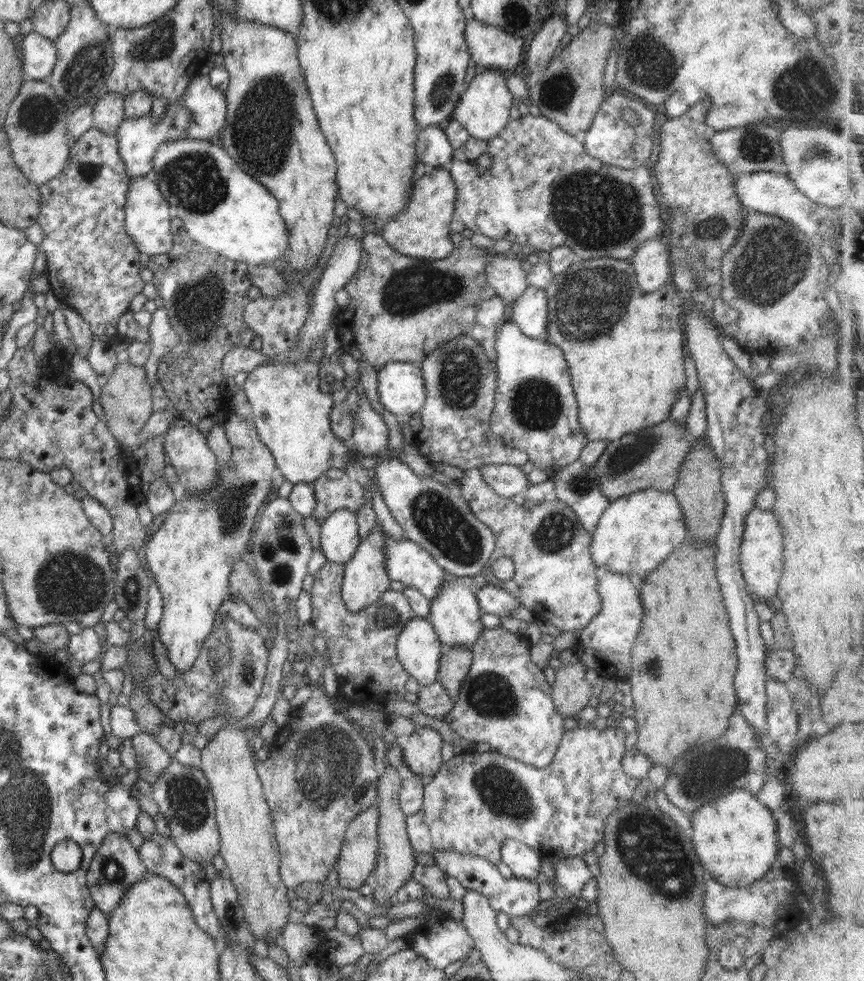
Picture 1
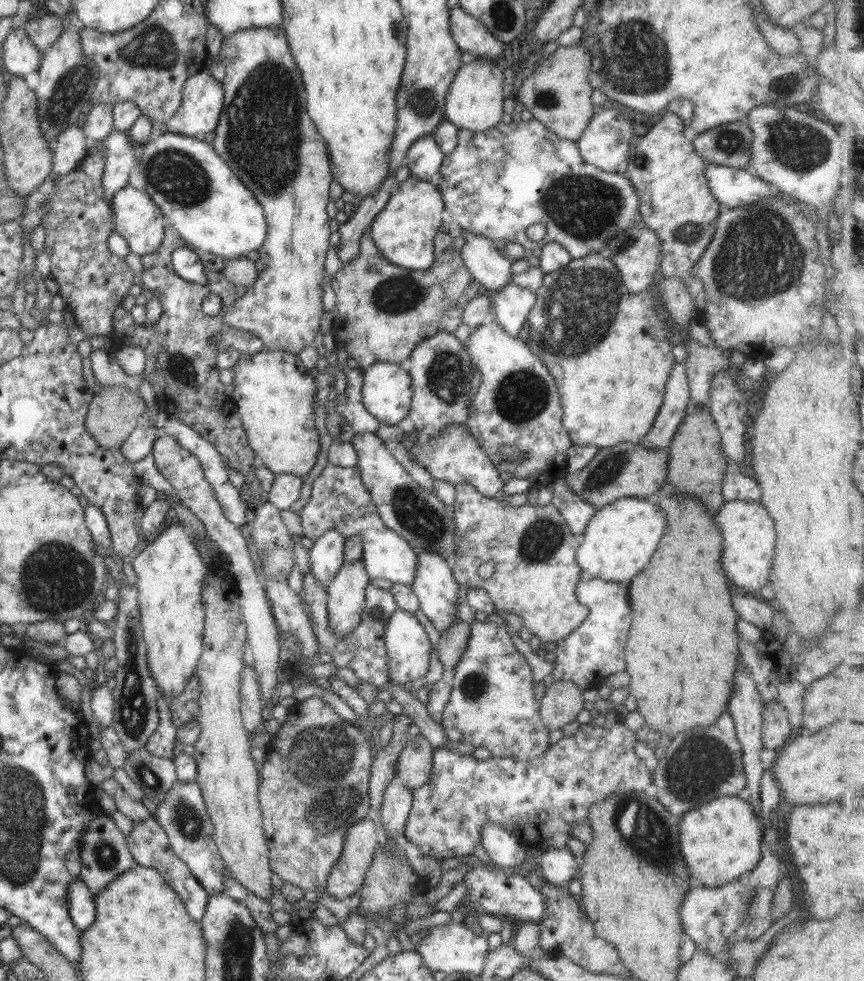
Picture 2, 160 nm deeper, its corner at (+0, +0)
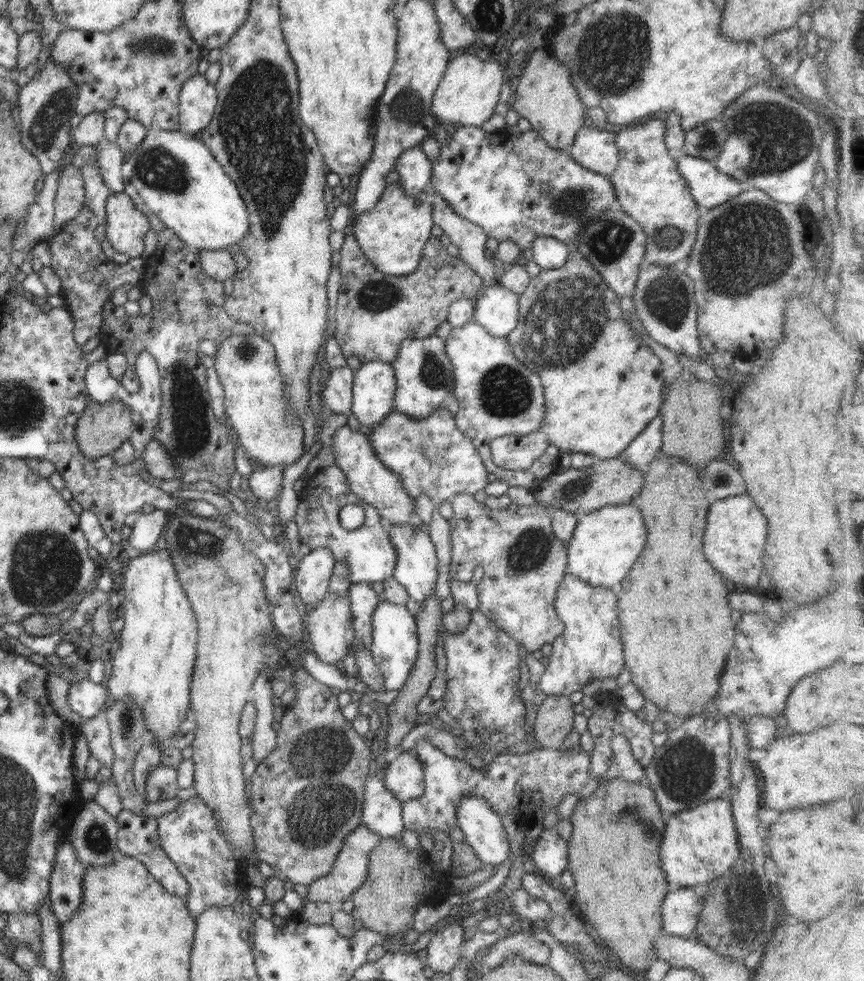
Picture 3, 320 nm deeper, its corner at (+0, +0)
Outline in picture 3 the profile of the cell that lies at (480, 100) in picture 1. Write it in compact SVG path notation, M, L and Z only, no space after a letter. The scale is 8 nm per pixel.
M460 52L457 57L448 61L448 66L434 91L432 113L439 121L481 127L494 113L499 103L500 88L505 82L506 76L500 56L484 61L476 55Z

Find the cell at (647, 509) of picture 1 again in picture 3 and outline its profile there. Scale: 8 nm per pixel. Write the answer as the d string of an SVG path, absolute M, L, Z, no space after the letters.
M631 503L603 506L579 516L572 538L567 543L566 572L592 586L614 588L622 582L640 556L646 542L646 526Z

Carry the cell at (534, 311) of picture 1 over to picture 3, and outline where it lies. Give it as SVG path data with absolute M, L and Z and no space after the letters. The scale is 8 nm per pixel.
M498 283L484 286L474 299L476 312L472 321L484 326L494 337L508 337L520 320L519 295Z

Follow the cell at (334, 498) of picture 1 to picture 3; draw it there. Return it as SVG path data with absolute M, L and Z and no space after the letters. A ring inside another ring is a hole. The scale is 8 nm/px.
M332 464L319 469L314 469L310 475L310 479L306 482L302 493L299 494L300 504L295 519L300 527L300 542L306 544L311 550L315 548L327 548L332 553L335 562L343 560L347 562L350 574L350 583L367 583L374 584L384 582L390 577L393 578L393 572L396 566L397 552L390 542L389 531L387 525L382 520L379 512L361 498L358 498L348 486L345 474L336 465ZM347 504L357 504L362 506L365 512L364 524L360 528L354 530L346 530L339 521L339 512L343 506Z

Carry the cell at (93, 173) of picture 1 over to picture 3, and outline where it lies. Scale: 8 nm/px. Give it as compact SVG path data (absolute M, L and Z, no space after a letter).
M83 204L80 214L56 229L48 240L52 253L49 267L61 280L61 295L65 298L66 307L74 320L74 341L80 348L90 338L100 336L103 306L111 300L111 293L118 286L132 284L135 287L142 281L142 273L136 263L118 264L106 258L102 245L94 235L99 223L99 218Z

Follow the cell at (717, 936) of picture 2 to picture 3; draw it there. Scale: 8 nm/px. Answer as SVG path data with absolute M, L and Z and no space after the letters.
M694 890L667 892L660 914L664 921L664 933L692 939L696 934L696 922L700 922L701 898Z

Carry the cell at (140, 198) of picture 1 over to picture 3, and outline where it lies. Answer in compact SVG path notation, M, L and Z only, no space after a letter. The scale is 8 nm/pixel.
M112 193L106 201L105 232L115 252L127 254L138 263L144 252L144 236L150 230L148 217L136 209L134 202L124 193Z

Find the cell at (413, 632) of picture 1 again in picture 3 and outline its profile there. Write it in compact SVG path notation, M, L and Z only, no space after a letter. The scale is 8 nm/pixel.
M380 601L372 613L371 655L384 679L383 690L400 690L418 656L418 635L415 616L405 605Z

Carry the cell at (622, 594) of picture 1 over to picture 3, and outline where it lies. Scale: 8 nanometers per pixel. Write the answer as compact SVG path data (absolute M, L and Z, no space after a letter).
M568 572L558 588L555 611L564 623L564 632L552 642L552 655L538 683L547 695L569 696L596 679L618 676L625 666L623 642L616 616L616 589L592 586Z

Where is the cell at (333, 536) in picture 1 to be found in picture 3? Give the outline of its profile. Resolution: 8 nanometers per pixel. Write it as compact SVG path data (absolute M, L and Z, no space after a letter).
M315 548L294 564L295 588L299 604L307 613L316 608L329 592L335 560L327 548Z

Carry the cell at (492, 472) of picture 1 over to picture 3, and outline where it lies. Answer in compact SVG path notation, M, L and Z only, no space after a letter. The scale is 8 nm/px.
M440 406L433 410L432 414L425 419L413 419L400 411L389 412L382 422L371 427L369 438L370 445L372 445L374 453L378 455L380 462L383 462L384 466L401 478L401 485L407 490L409 496L418 498L425 492L436 508L442 502L450 501L457 494L465 492L474 495L490 483L486 477L488 472L480 454L472 445L472 441L456 426L455 416L448 411L446 406Z

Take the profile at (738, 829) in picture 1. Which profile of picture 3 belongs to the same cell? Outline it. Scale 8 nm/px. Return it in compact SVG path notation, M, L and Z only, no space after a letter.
M714 799L697 807L673 813L666 820L664 838L660 844L660 867L670 884L696 886L724 874L740 858L732 806L728 800Z

